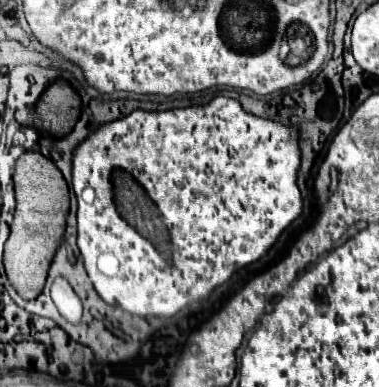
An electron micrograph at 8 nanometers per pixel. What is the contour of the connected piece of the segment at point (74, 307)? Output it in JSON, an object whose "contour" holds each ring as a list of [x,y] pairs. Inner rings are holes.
{"contour":[[[57,277],[57,279],[53,281],[51,299],[53,299],[53,303],[57,305],[59,313],[61,313],[67,321],[71,321],[71,323],[79,323],[79,321],[81,321],[83,305],[81,305],[79,297],[75,295],[75,291],[71,289],[71,285],[69,285],[67,279]]]}

